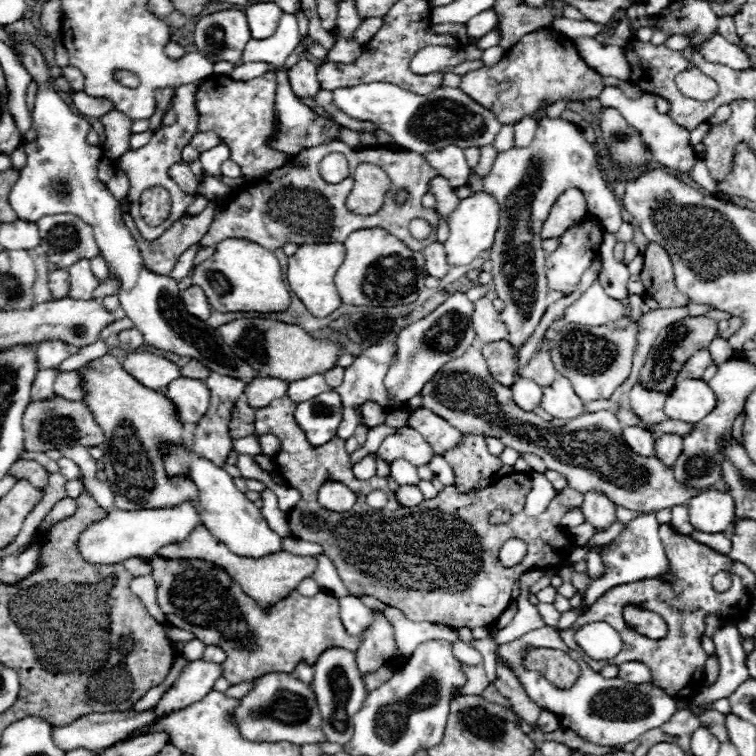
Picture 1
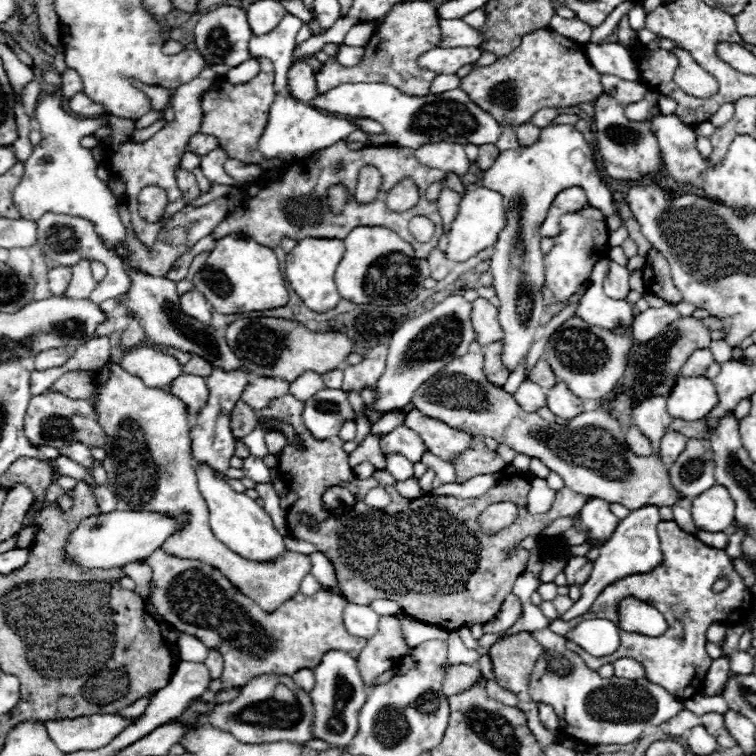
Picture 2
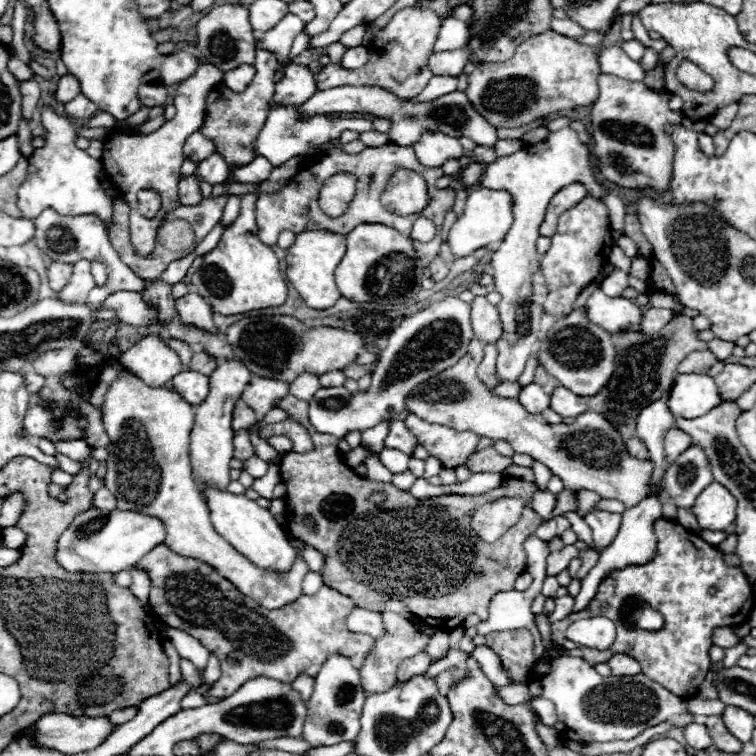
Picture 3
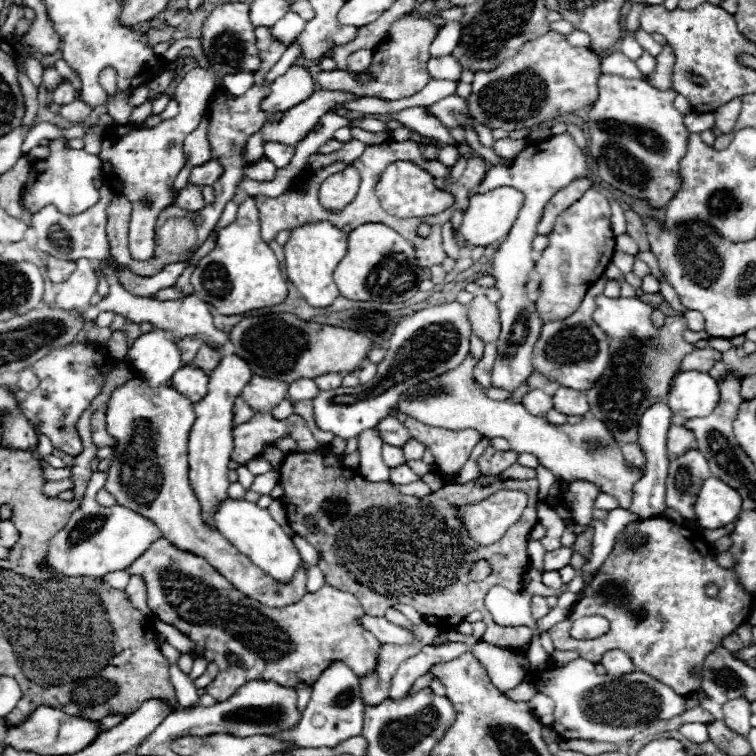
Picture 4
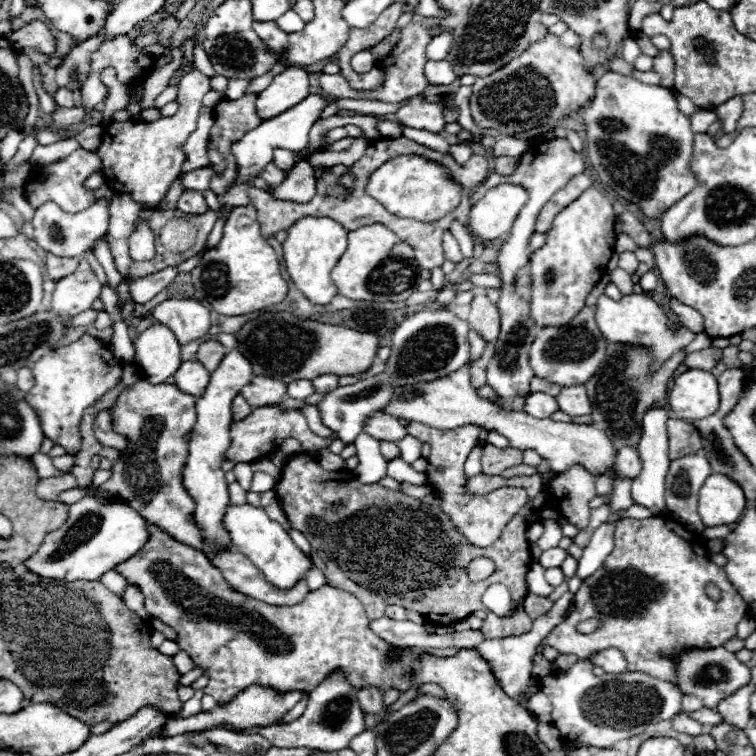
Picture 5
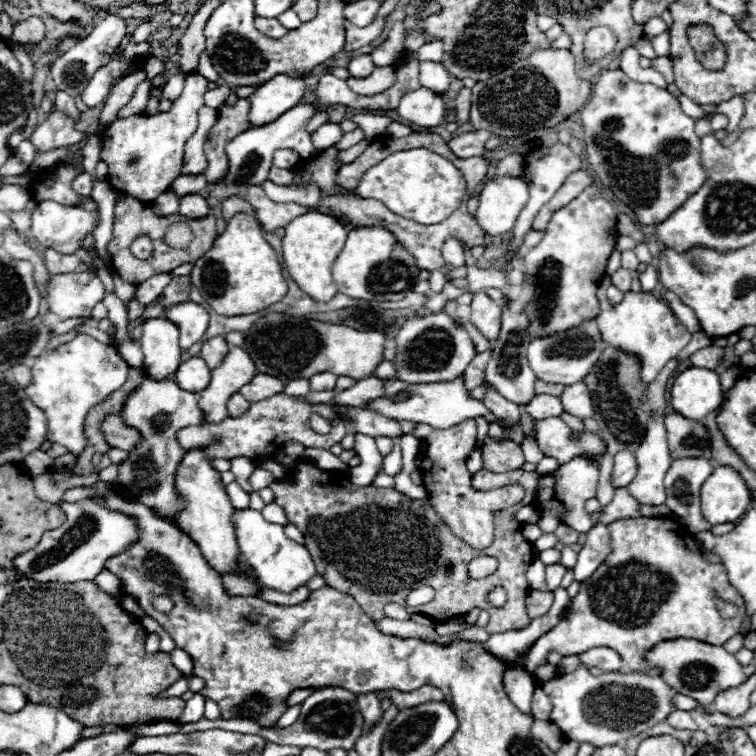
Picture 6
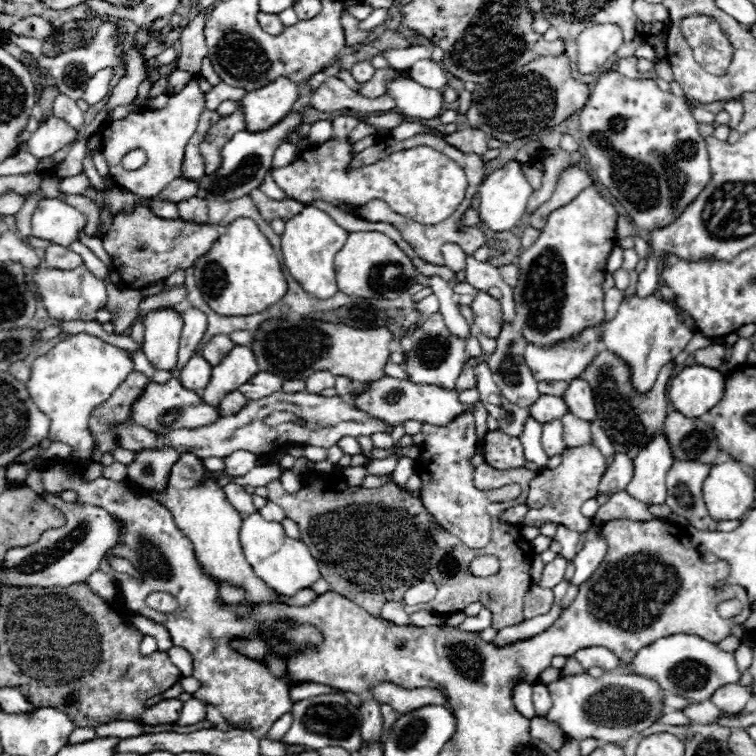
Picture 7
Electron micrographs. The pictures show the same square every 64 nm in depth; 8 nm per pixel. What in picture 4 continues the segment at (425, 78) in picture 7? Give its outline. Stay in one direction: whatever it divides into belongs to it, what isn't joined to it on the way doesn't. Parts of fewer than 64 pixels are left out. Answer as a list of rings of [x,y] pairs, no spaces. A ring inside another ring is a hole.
[[[448,54],[448,56],[440,56],[440,58],[430,58],[428,60],[428,72],[430,72],[432,78],[460,80],[462,66],[452,54]]]

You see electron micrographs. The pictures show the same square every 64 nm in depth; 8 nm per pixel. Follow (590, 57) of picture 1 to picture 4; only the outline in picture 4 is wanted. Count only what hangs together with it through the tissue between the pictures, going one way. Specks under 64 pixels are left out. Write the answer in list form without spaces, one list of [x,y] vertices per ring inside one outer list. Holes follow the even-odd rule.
[[[620,50],[610,52],[608,56],[602,58],[602,72],[622,76],[622,78],[628,78],[628,80],[642,78],[642,72],[638,70],[638,66],[630,58],[626,58]]]

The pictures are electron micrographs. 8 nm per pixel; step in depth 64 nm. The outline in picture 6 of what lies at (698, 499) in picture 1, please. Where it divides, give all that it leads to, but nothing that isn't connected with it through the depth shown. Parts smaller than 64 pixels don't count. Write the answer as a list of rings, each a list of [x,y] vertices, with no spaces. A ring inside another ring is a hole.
[[[714,468],[710,478],[702,484],[700,504],[704,518],[714,524],[738,522],[752,502],[748,486],[732,468]]]

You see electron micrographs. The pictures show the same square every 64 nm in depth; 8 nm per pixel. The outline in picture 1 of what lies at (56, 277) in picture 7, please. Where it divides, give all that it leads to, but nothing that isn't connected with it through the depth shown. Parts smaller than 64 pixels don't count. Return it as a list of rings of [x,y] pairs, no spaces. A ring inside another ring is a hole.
[[[80,260],[68,268],[70,274],[70,298],[84,298],[90,300],[92,292],[98,288],[98,280],[90,270],[90,260]]]

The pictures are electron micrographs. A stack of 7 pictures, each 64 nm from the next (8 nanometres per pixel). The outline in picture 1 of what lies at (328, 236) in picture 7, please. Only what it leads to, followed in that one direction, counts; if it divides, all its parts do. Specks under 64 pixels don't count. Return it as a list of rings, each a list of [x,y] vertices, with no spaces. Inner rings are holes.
[[[302,244],[296,254],[288,258],[286,280],[290,290],[304,302],[308,312],[316,318],[326,318],[340,308],[342,300],[334,286],[334,276],[340,264],[344,262],[344,244]]]

